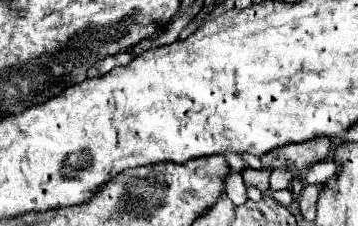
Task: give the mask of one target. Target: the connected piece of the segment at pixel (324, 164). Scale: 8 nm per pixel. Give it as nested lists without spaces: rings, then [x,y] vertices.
[[[332,159],[318,162],[308,167],[306,181],[308,184],[324,183],[326,179],[333,177],[337,172],[337,165]]]

